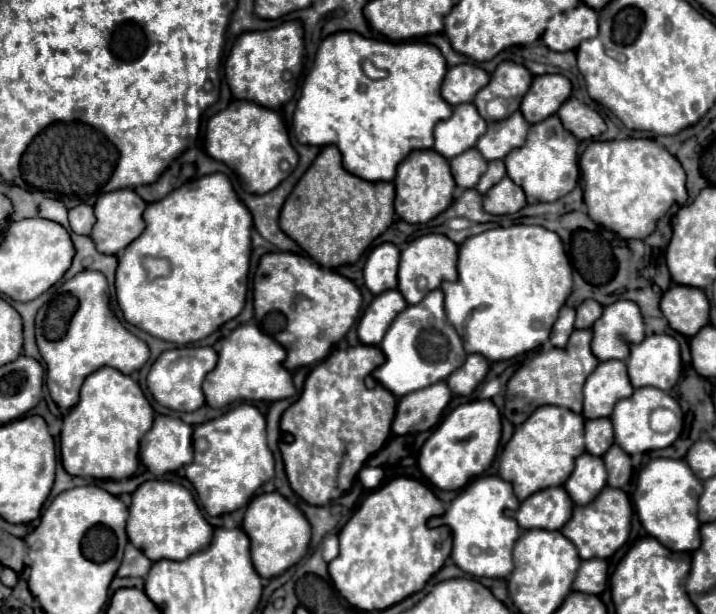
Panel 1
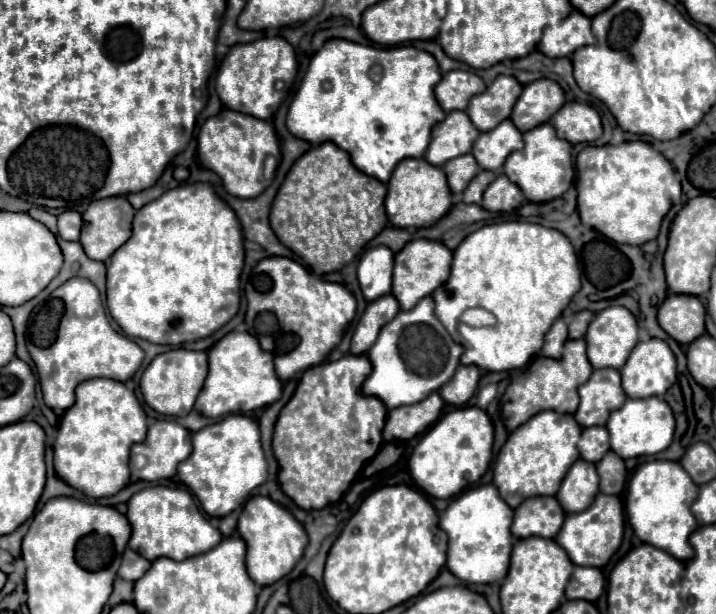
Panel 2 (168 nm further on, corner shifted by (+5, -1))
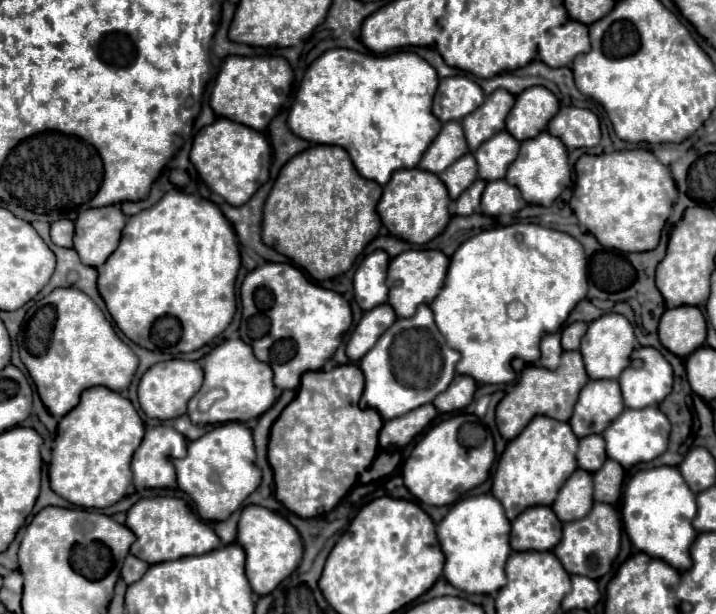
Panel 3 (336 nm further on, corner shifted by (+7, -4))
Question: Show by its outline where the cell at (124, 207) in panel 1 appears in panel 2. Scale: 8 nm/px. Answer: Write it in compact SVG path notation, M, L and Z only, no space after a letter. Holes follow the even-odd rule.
M124 196L94 200L86 208L86 212L82 214L82 220L86 220L88 224L82 226L80 244L82 244L84 252L88 254L88 258L98 260L98 262L108 262L108 258L132 236L132 218L134 218L134 212L136 210L130 206L130 202Z

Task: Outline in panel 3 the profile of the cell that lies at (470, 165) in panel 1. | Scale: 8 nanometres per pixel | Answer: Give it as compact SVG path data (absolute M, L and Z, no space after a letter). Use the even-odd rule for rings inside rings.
M466 153L466 157L460 157L454 165L450 165L450 169L444 169L438 177L442 177L450 197L458 199L458 195L464 189L468 189L478 177L478 167L472 153Z

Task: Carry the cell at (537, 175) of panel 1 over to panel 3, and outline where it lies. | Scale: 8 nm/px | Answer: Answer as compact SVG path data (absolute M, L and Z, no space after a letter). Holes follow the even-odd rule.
M542 131L538 137L526 139L520 143L520 153L514 159L514 163L508 167L506 173L506 181L510 181L510 185L518 187L524 201L526 203L534 203L534 205L552 205L554 199L568 187L570 183L570 165L568 165L568 151L562 145L562 141L558 141L558 137Z

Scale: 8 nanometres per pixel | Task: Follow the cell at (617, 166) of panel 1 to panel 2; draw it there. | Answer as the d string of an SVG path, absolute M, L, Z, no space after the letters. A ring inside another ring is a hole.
M624 142L618 146L586 146L576 158L576 190L578 190L578 214L580 220L604 234L608 240L616 244L642 246L650 240L658 238L662 218L668 214L670 206L681 202L682 186L676 178L672 164L656 152L646 142Z

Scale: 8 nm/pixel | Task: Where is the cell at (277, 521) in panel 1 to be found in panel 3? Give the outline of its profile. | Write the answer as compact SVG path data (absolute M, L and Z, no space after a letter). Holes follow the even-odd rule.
M248 505L242 509L236 541L246 551L246 577L256 595L268 595L274 591L300 565L302 559L302 539L296 527L276 511L260 505Z

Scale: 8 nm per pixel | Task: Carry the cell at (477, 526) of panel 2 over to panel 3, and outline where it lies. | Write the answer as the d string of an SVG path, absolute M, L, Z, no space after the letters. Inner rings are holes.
M492 493L472 495L456 501L436 527L442 553L446 555L444 577L466 593L496 593L506 585L504 565L510 555L510 521Z

